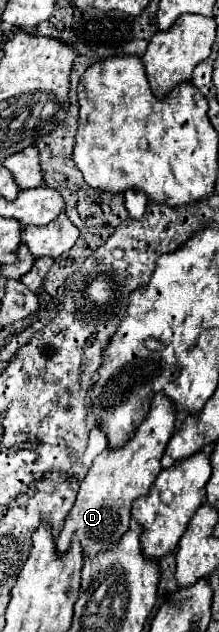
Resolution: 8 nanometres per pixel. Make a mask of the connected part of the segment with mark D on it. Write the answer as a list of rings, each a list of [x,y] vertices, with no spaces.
[[[155,395],[147,419],[141,423],[129,443],[125,443],[125,447],[117,451],[105,449],[99,457],[95,457],[93,467],[81,481],[75,505],[65,517],[65,527],[57,537],[57,555],[65,555],[69,551],[73,537],[79,539],[83,555],[89,557],[97,555],[99,551],[107,551],[111,549],[111,545],[119,543],[123,533],[129,529],[131,503],[137,497],[147,495],[153,481],[161,473],[161,457],[173,435],[175,425],[175,413],[169,403],[171,401],[165,399],[165,395]]]

